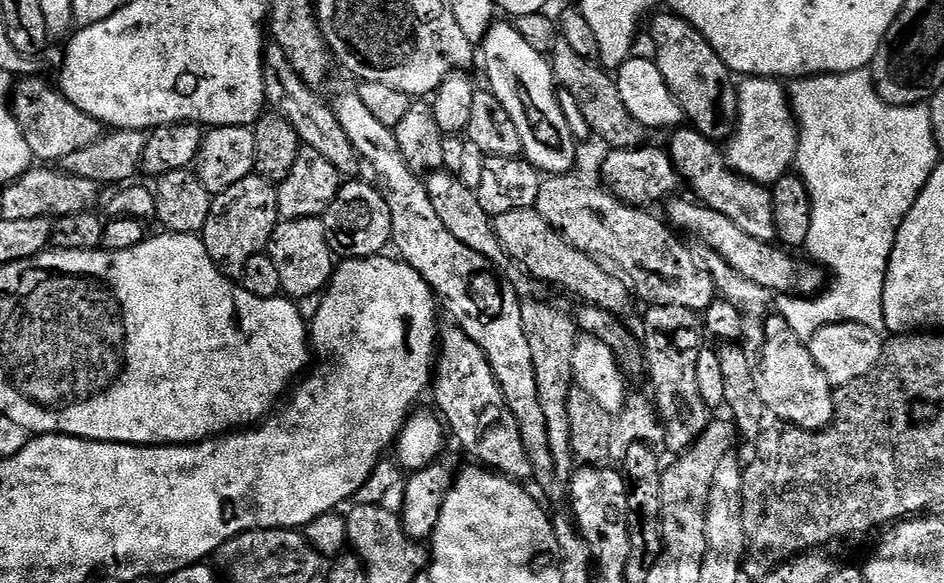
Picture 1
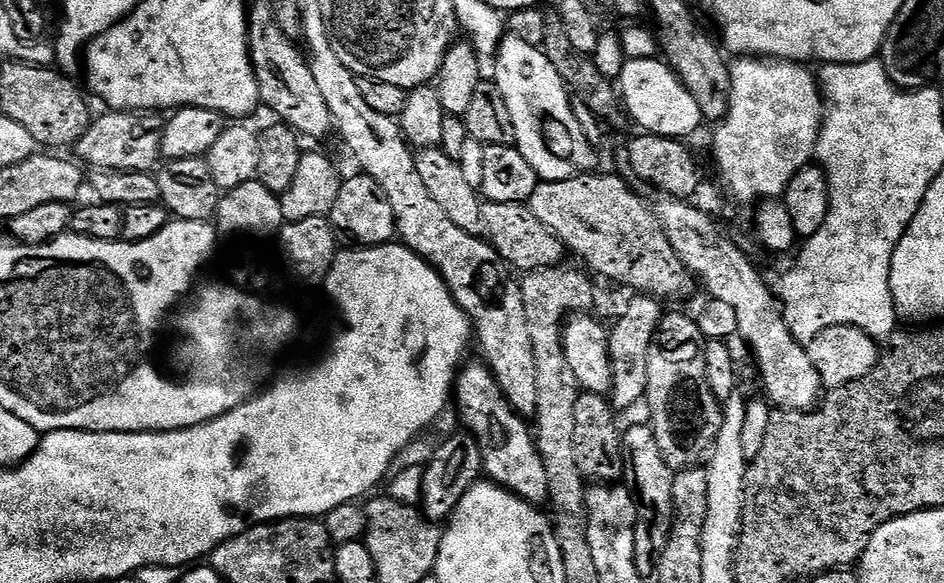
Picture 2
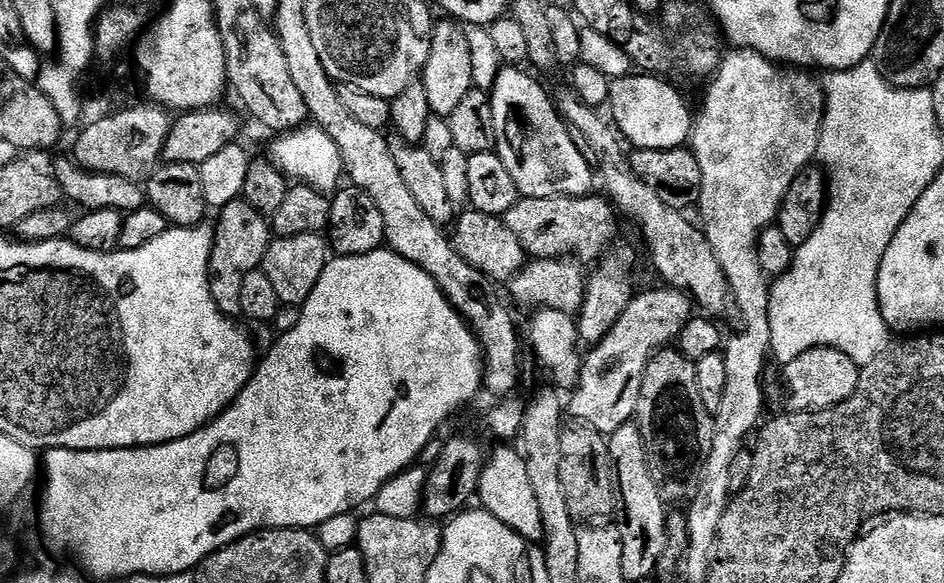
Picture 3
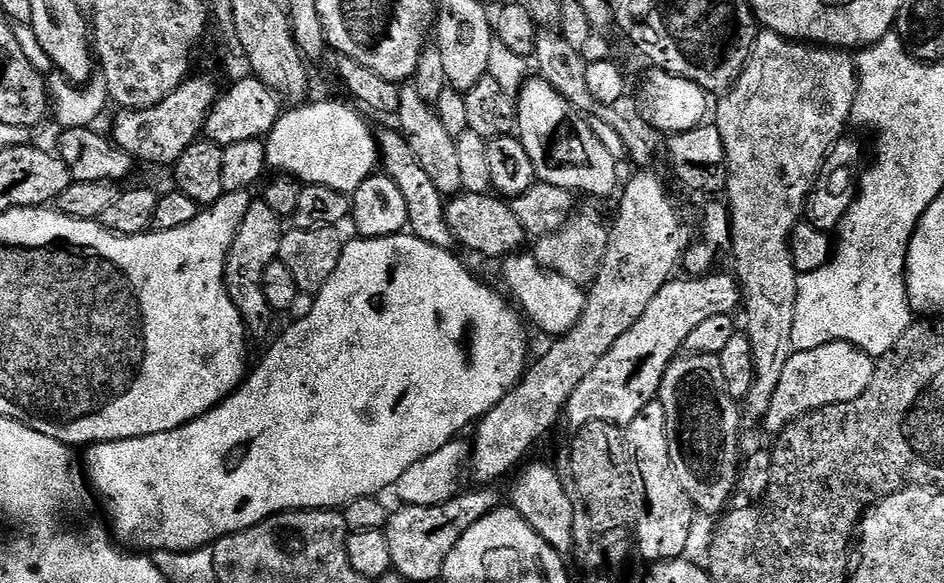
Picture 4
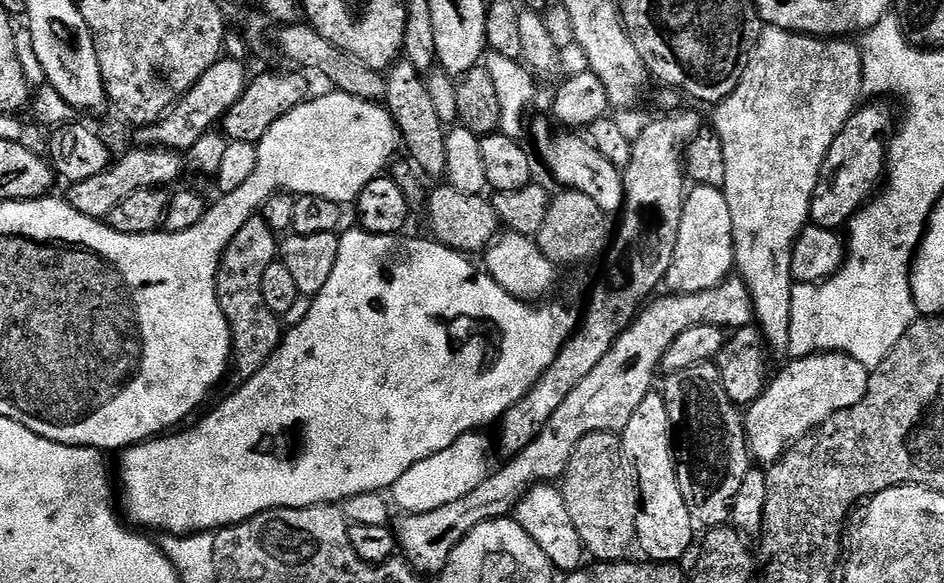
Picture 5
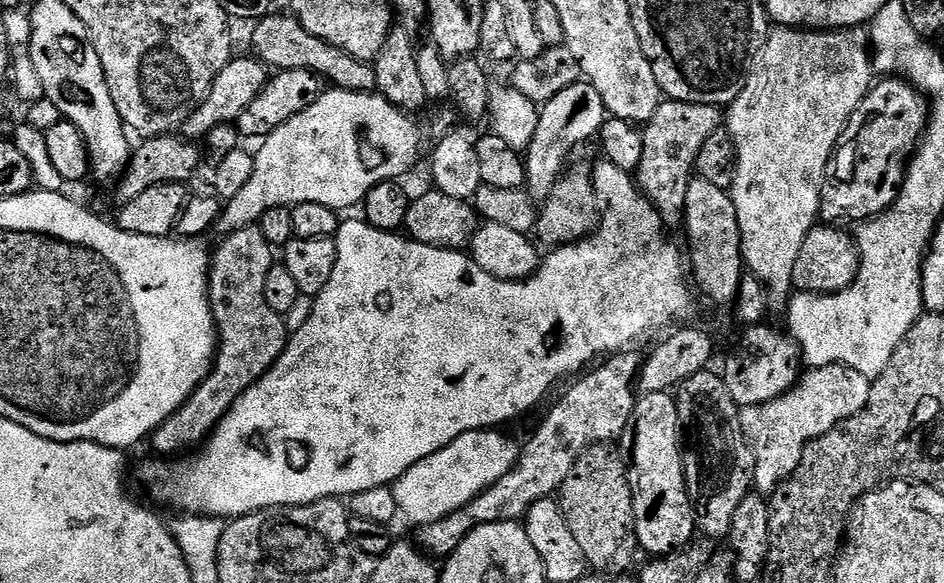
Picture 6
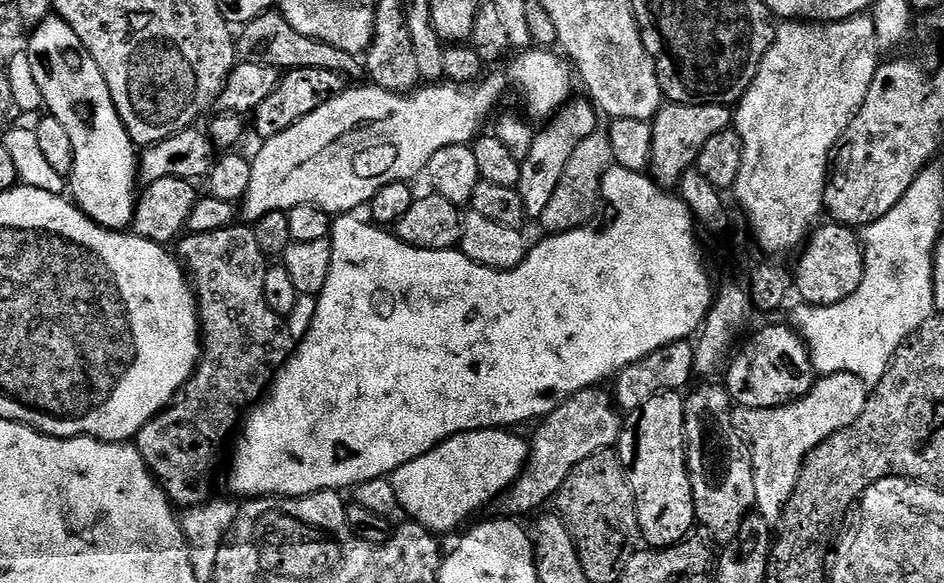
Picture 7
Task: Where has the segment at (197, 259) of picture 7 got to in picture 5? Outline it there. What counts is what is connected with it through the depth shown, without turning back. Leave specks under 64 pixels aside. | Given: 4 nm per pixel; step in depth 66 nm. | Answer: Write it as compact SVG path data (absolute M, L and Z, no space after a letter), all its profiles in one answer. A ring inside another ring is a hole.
M249 226L236 235L231 249L220 259L220 269L216 275L216 293L218 302L232 328L232 362L231 371L236 372L237 381L249 380L274 354L282 339L281 317L266 306L262 298L262 274L271 264L277 263L275 251L264 252L264 247L274 239L274 233L265 226Z

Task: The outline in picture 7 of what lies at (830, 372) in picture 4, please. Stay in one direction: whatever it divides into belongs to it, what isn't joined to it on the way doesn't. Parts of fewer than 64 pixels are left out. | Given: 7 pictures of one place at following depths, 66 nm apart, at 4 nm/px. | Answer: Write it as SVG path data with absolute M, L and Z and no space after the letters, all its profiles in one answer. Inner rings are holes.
M839 372L820 376L805 396L777 408L733 407L732 421L744 437L752 459L755 511L768 524L776 526L783 521L784 506L794 494L794 486L804 468L804 459L819 444L826 442L826 438L858 422L862 410L866 410L868 393L869 389L864 381L854 374Z

